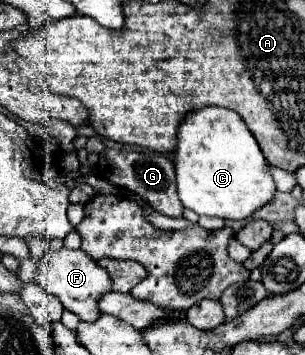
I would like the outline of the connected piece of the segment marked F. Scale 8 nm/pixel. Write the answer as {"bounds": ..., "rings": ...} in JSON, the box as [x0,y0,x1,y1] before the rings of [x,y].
{"bounds":[36,250,110,320],"rings":[[[48,250],[44,258],[36,262],[36,282],[52,292],[68,310],[78,314],[82,320],[94,320],[100,314],[98,298],[110,290],[110,278],[102,266],[98,266],[82,250]]]}

